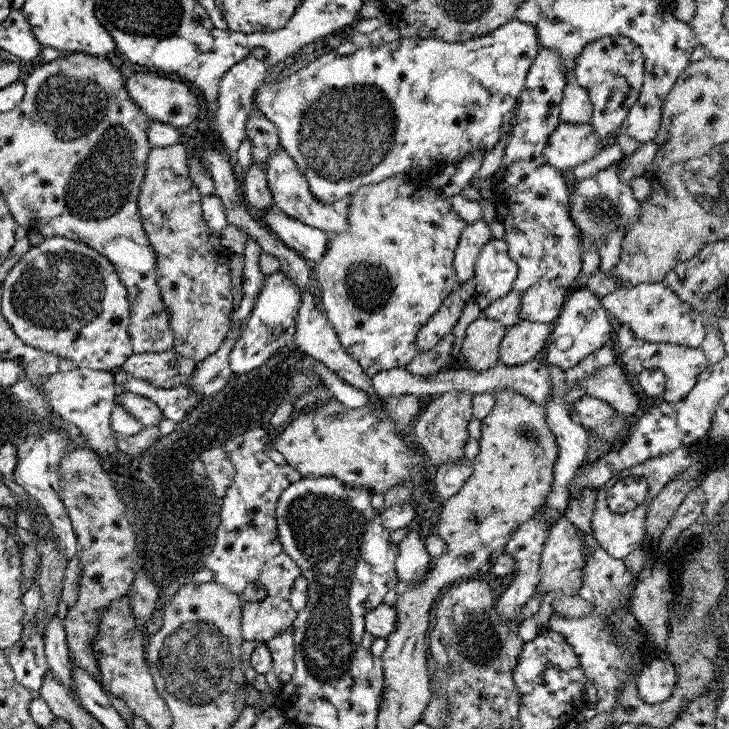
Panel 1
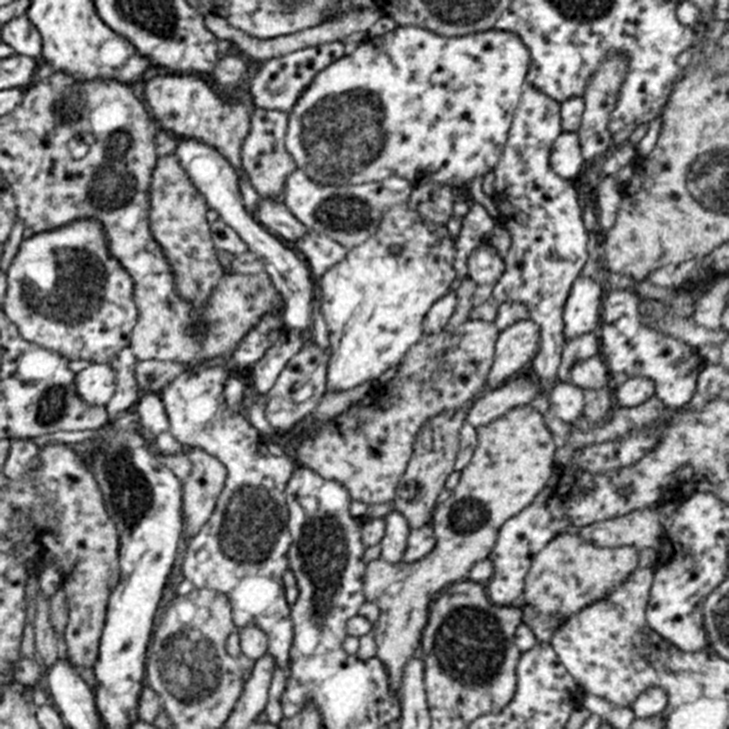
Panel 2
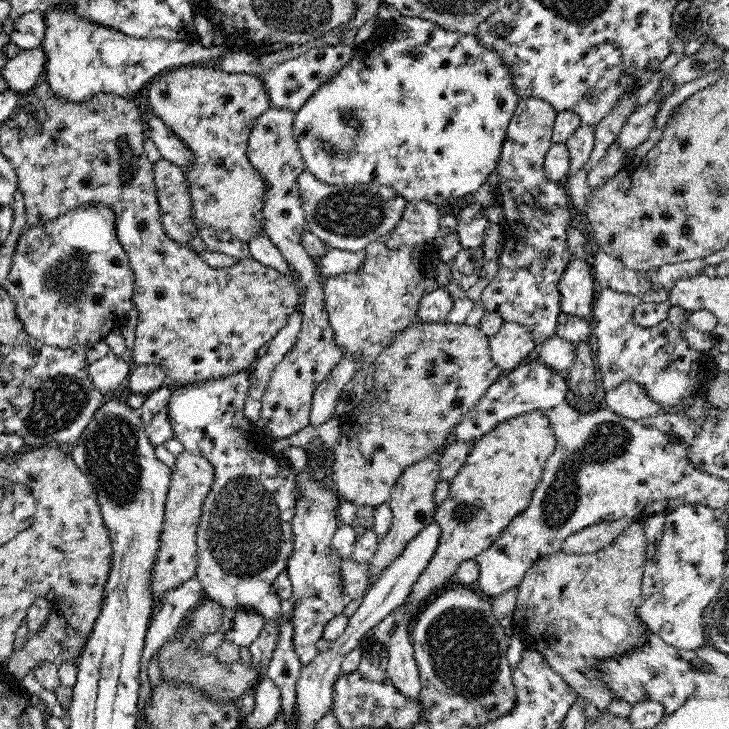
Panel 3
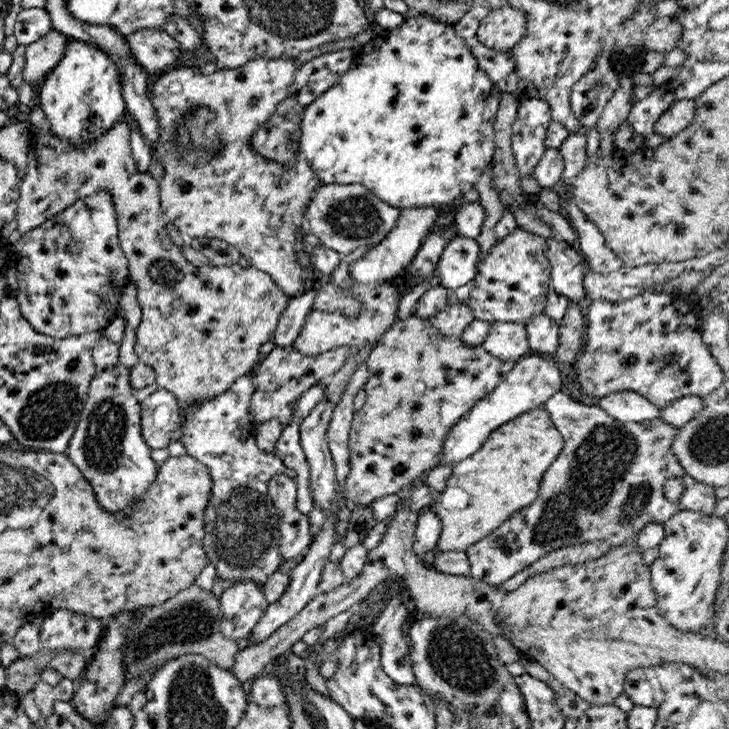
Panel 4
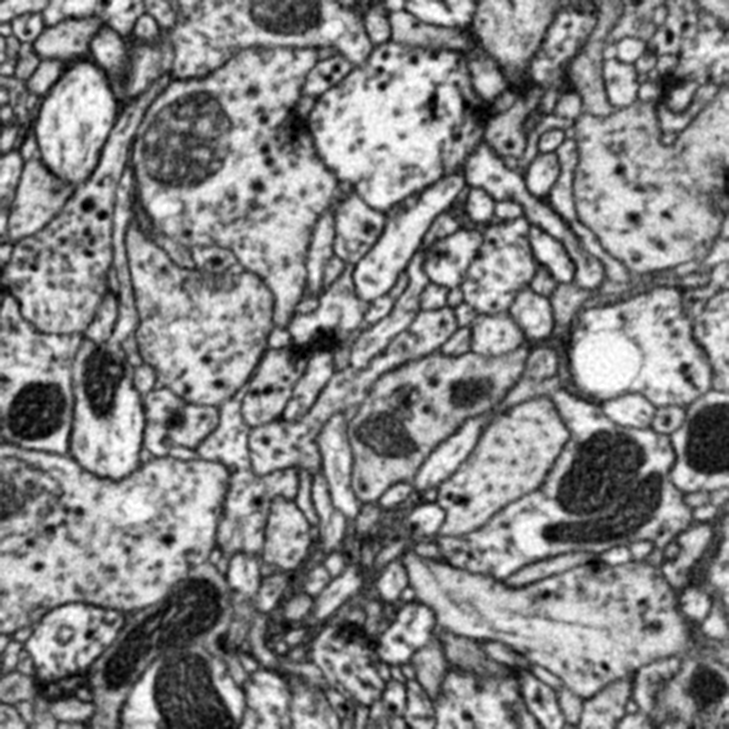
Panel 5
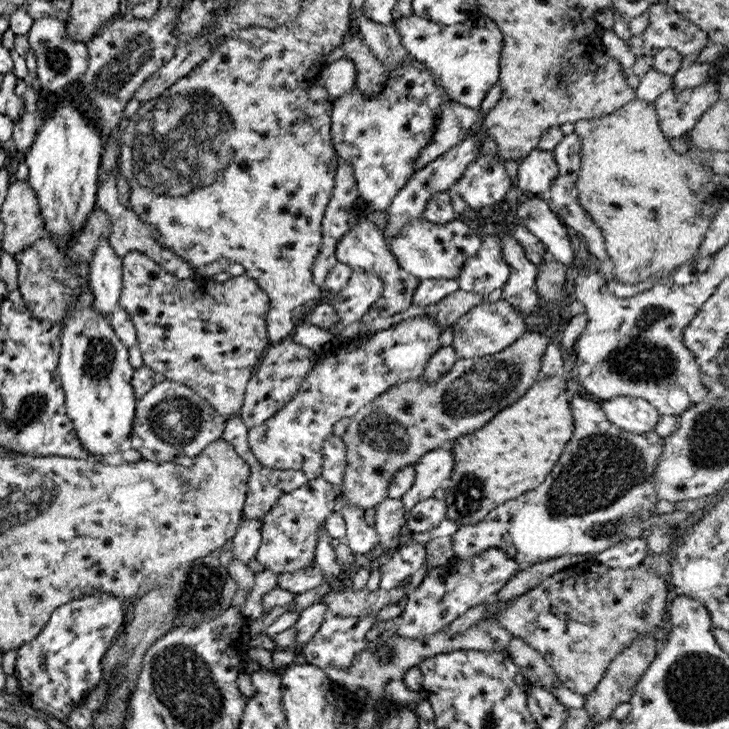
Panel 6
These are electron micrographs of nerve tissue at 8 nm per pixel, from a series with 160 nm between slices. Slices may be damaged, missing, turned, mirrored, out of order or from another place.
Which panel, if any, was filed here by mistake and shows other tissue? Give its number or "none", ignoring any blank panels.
none

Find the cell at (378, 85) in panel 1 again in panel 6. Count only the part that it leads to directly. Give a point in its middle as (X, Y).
(381, 136)

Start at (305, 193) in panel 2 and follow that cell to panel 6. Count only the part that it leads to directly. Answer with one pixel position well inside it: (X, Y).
(363, 248)

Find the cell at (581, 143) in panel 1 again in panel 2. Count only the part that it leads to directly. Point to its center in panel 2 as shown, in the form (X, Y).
(565, 159)

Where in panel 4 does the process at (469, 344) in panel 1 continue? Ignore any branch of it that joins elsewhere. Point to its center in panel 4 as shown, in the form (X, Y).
(419, 385)

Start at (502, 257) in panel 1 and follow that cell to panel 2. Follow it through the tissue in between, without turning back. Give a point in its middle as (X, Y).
(485, 266)

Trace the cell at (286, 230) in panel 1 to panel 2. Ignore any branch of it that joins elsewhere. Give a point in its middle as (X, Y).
(322, 252)

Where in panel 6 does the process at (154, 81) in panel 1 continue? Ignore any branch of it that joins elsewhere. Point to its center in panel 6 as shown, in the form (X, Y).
(234, 162)

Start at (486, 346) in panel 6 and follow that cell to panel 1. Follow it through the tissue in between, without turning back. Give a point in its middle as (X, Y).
(521, 343)

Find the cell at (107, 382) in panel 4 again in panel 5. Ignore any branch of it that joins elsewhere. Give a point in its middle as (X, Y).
(106, 432)

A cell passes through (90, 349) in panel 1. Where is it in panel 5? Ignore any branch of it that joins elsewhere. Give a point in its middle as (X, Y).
(58, 275)

